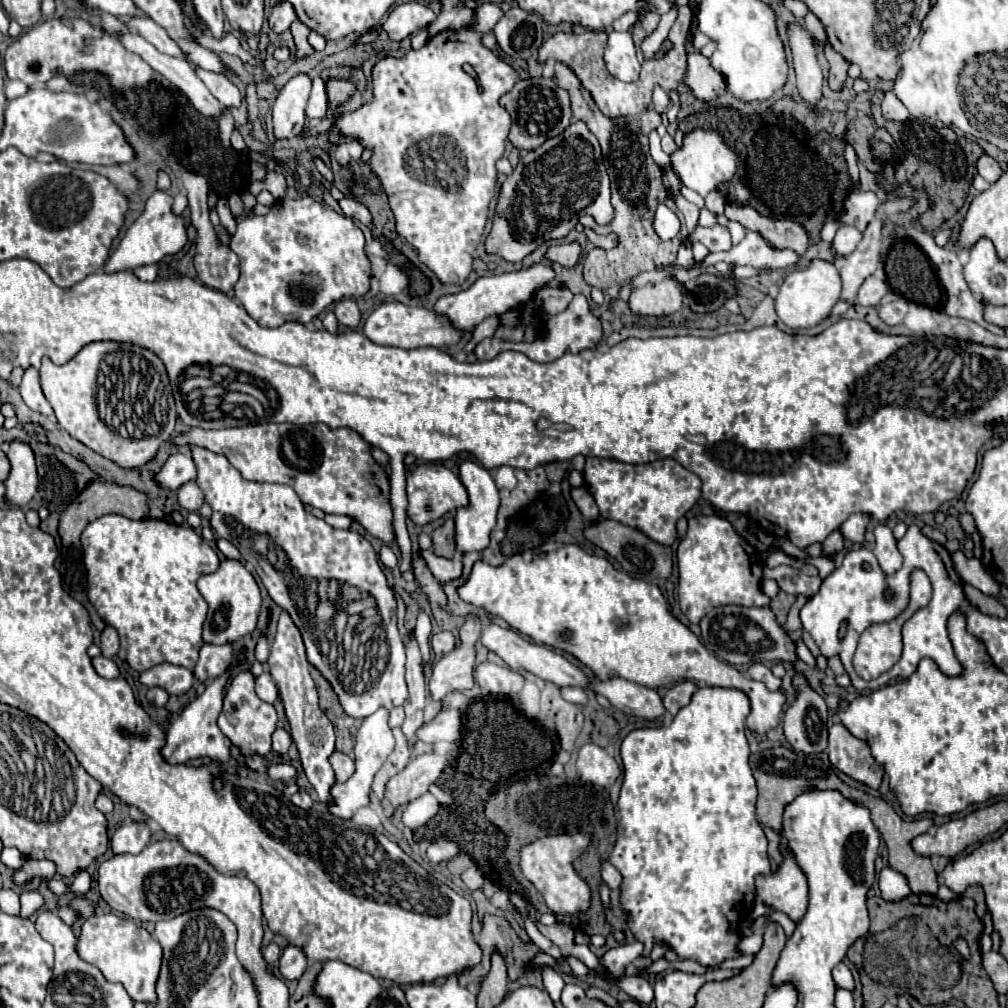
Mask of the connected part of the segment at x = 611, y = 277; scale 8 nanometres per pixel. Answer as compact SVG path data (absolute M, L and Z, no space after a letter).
M555 62L555 78L557 78L557 84L561 88L565 88L571 96L573 116L577 120L583 120L601 144L605 166L607 166L607 172L611 178L611 190L613 190L611 202L613 202L613 208L617 212L613 222L607 226L595 224L595 220L587 214L579 218L579 222L583 226L593 228L597 234L611 234L613 232L619 238L617 248L613 248L613 250L591 250L587 254L587 258L583 262L585 282L589 286L599 288L599 290L607 290L609 286L623 284L625 280L631 280L641 272L661 270L663 266L675 262L679 248L671 248L675 244L663 242L653 232L651 216L653 216L653 208L659 202L665 202L671 206L671 210L677 210L681 224L683 224L683 214L679 212L679 208L675 206L675 200L669 198L669 192L661 184L661 168L649 156L649 144L647 144L647 136L641 130L641 122L637 118L605 118L605 114L601 114L601 110L597 110L597 104L593 102L591 94L581 86L579 78L563 62Z

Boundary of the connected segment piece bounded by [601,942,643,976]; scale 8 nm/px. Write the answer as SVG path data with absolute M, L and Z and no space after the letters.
M627 942L627 944L621 944L617 948L607 950L607 954L601 958L601 962L609 968L609 972L613 976L621 976L625 966L629 962L633 962L641 952L643 952L641 942Z

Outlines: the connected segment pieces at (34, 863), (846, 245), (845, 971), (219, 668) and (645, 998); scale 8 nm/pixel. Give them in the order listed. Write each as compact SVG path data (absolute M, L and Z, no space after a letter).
M25 860L25 864L21 866L21 872L15 874L15 882L21 884L29 878L53 878L57 874L57 864L49 862L49 860Z
M839 224L839 230L833 238L833 248L839 256L849 256L857 248L859 240L861 240L861 232L855 226Z
M841 962L841 964L837 964L837 966L833 968L833 980L835 980L835 984L837 984L839 988L853 990L853 986L855 986L855 982L853 982L853 976L851 976L849 968L847 968L843 962Z
M203 644L199 652L199 662L195 666L195 676L205 682L207 678L217 678L221 676L233 662L233 644L229 646L209 646Z
M625 976L625 978L621 978L621 982L609 982L609 984L621 988L637 1002L649 1004L653 1000L653 986L641 976Z

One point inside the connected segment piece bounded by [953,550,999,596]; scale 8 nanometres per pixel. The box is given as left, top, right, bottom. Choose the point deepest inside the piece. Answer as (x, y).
(971, 570)

